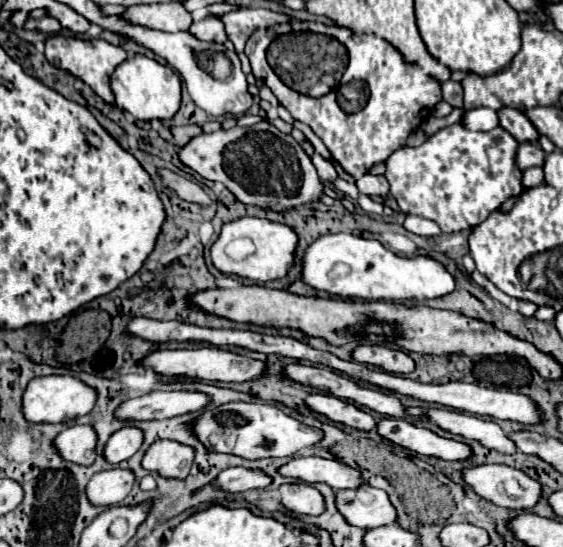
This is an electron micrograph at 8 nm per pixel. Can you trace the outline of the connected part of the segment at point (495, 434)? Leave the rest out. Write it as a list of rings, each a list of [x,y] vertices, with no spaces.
[[[407,408],[407,412],[413,416],[423,414],[429,418],[429,422],[441,426],[443,430],[447,430],[451,434],[459,434],[467,440],[479,440],[485,448],[493,448],[503,454],[517,454],[519,452],[515,448],[515,444],[511,444],[511,440],[507,440],[507,434],[503,432],[503,428],[495,420],[465,414],[465,412],[455,412],[455,410],[447,410],[447,408],[443,408],[443,410]]]

